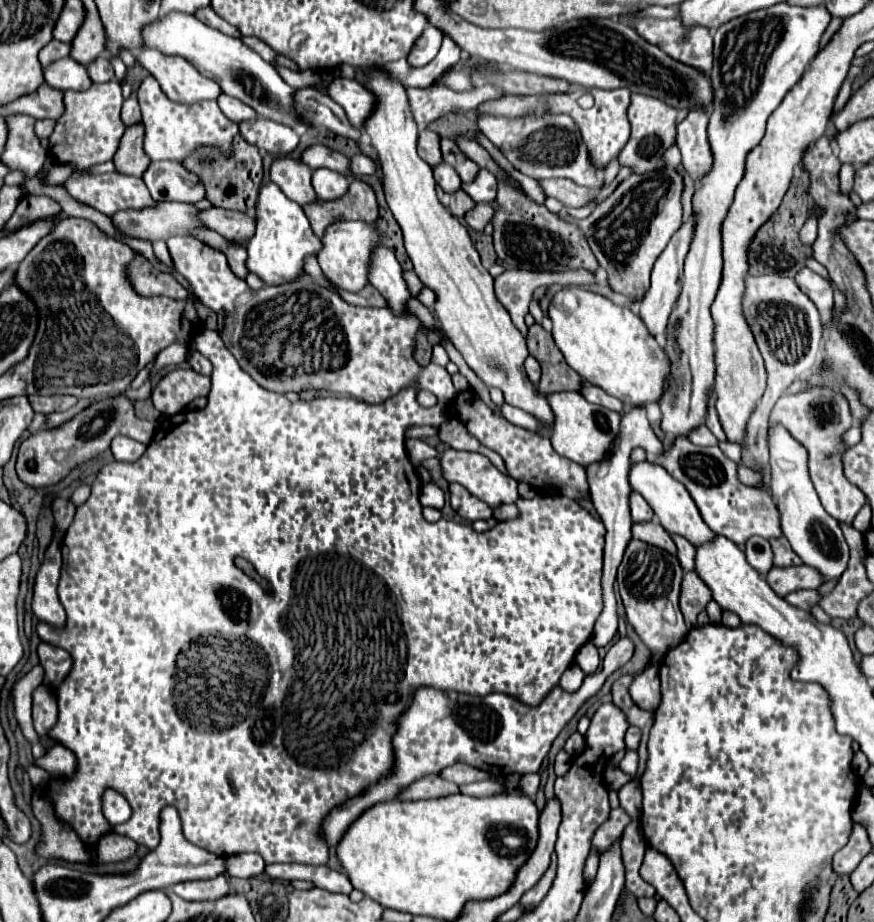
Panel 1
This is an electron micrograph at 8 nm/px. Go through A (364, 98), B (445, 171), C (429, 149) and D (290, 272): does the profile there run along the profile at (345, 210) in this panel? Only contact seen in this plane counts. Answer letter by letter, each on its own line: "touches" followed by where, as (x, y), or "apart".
A: apart
B: apart
C: apart
D: touches (309, 222)

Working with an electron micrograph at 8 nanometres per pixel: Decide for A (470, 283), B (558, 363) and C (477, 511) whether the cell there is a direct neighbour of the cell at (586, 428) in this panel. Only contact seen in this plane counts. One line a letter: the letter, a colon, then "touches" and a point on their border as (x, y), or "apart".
A: touches (553, 413)
B: touches (564, 391)
C: apart

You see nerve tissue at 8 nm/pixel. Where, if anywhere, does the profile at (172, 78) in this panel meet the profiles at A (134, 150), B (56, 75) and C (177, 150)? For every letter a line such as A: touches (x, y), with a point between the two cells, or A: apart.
A: apart
B: apart
C: touches (175, 100)

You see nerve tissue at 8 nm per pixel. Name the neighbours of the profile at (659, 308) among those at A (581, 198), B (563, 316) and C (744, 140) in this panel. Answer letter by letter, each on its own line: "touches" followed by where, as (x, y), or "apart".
A: apart
B: touches (645, 326)
C: touches (682, 274)

